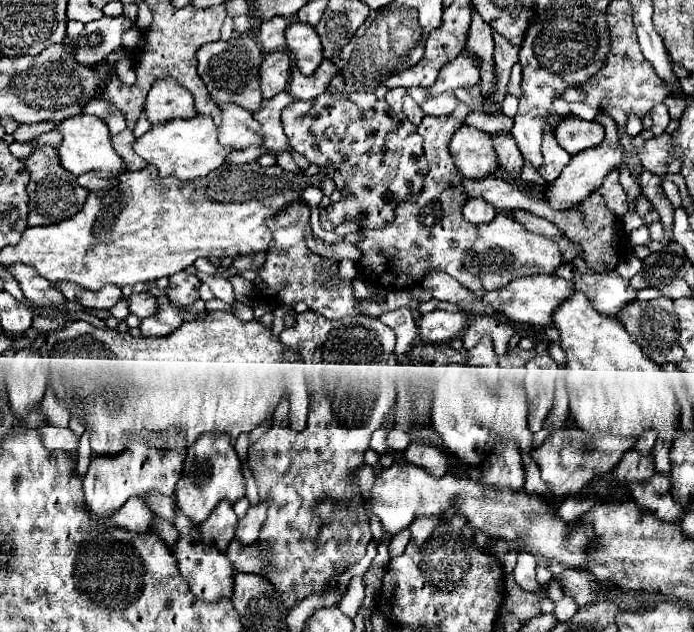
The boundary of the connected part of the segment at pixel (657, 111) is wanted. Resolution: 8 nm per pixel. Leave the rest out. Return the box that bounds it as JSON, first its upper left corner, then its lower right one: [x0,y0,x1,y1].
[651,103,669,135]

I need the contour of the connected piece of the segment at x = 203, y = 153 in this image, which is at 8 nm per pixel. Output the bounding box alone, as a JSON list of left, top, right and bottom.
[135,115,235,179]

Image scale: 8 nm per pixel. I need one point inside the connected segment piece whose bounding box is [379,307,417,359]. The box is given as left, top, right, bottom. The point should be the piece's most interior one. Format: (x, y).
(401, 319)

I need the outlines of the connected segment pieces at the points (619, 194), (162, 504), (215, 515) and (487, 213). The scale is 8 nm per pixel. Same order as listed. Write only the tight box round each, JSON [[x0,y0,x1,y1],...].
[[597,169,629,217],[147,493,177,525],[201,501,237,553],[463,199,497,225]]

